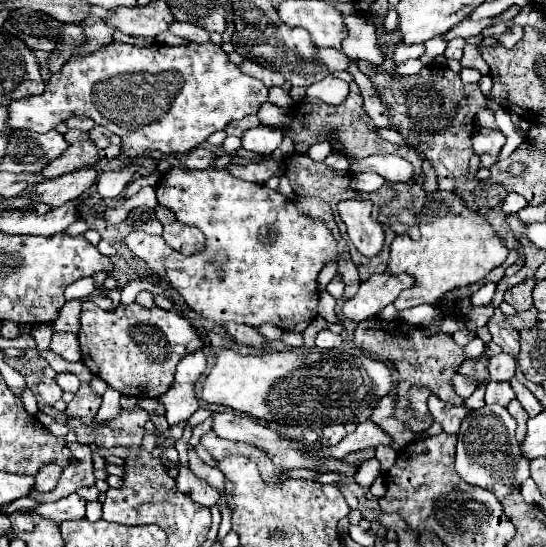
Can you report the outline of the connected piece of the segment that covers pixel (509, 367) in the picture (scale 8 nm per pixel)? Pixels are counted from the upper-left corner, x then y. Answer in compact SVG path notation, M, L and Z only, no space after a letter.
M501 352L499 356L493 356L489 360L489 374L491 374L491 380L497 380L497 382L509 382L515 374L515 358L507 352Z

